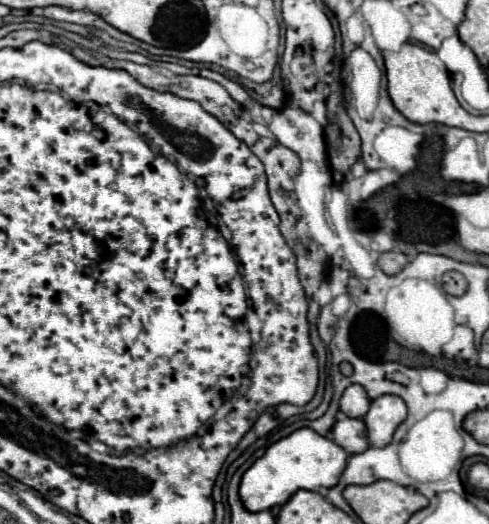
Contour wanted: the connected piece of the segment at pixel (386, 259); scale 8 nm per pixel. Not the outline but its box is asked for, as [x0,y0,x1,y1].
[378,250,408,274]

